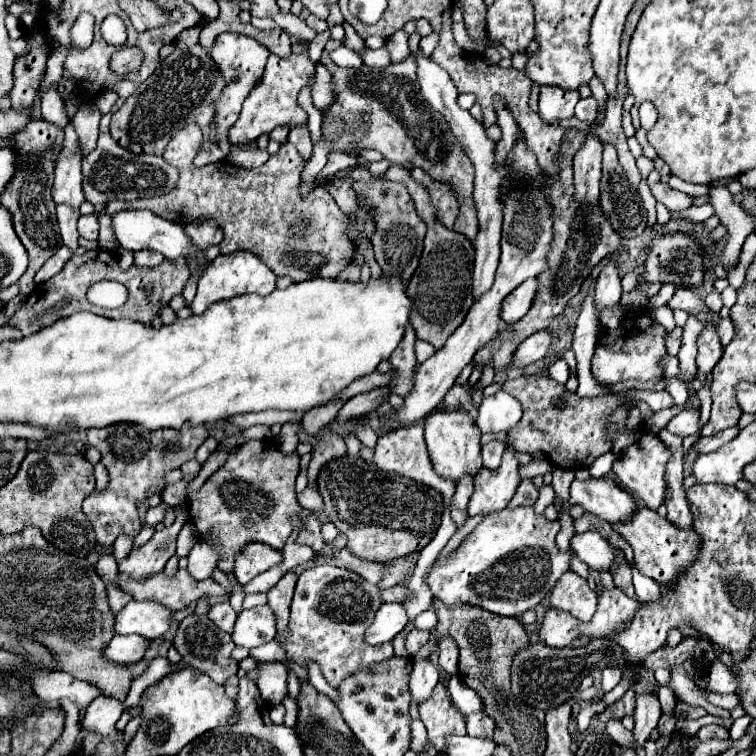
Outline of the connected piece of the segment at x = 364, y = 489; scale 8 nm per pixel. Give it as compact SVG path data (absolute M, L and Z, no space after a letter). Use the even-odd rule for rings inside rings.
M344 456L340 460L332 460L318 478L318 492L324 498L324 512L328 514L330 522L336 524L336 528L348 538L348 550L356 554L358 558L372 560L372 562L392 562L396 558L408 556L416 550L422 550L432 536L436 534L440 526L442 516L442 498L436 494L436 490L412 482L410 478L386 474L384 470L376 468L374 464L364 462L362 458L350 458Z

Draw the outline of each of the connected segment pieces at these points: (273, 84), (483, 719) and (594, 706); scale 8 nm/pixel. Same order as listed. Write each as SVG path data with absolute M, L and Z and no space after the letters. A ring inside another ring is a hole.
M274 54L268 56L268 64L264 70L262 80L252 88L252 92L246 96L244 104L242 104L242 112L240 118L236 120L236 124L228 130L228 140L230 144L236 146L246 146L250 142L254 142L260 134L272 132L276 126L282 124L302 124L306 122L306 112L298 106L296 98L302 86L308 84L308 78L314 74L314 64L310 62L308 54L292 54L290 58L282 60L276 58Z
M474 712L466 716L466 728L470 736L484 736L484 738L492 738L494 732L494 720L482 712Z
M601 700L586 705L577 715L576 722L579 730L585 730L591 721L591 718L596 714L603 712L608 705L604 704Z

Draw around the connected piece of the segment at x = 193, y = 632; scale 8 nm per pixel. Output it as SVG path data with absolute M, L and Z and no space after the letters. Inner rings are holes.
M196 614L186 616L178 626L178 632L174 636L174 646L182 654L182 662L186 666L192 666L192 668L204 672L216 684L224 684L230 676L236 676L240 670L238 662L230 656L234 650L234 646L232 646L234 642L232 642L230 634L218 630L216 626L212 628L210 624L212 624L212 620L208 616L196 616Z

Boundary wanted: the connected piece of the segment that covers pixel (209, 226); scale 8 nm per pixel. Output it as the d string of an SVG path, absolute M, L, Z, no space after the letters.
M194 221L192 226L184 226L184 230L186 230L186 234L190 238L194 238L196 246L200 246L200 248L208 248L212 244L220 244L220 240L222 240L220 228L214 222Z

